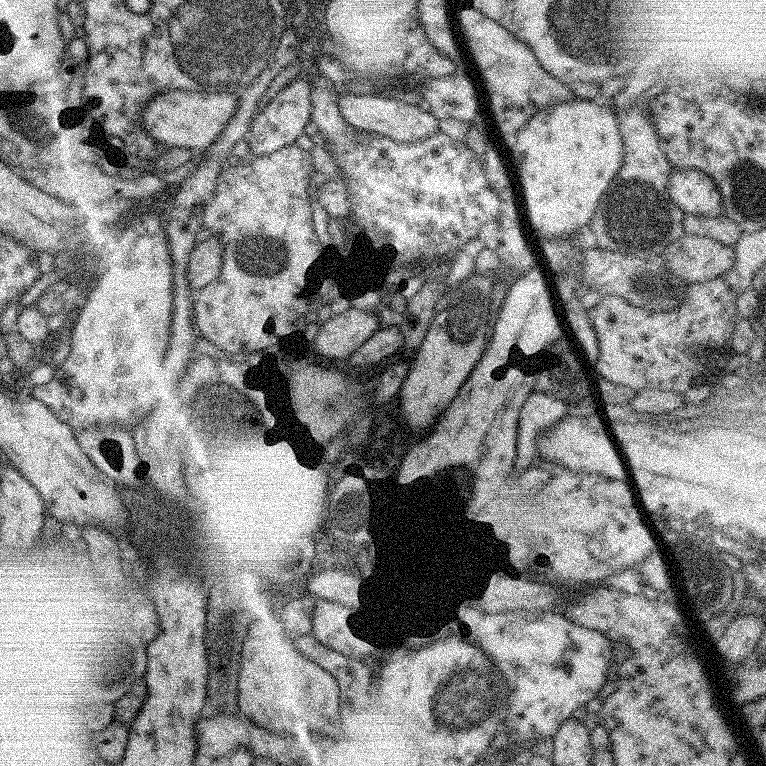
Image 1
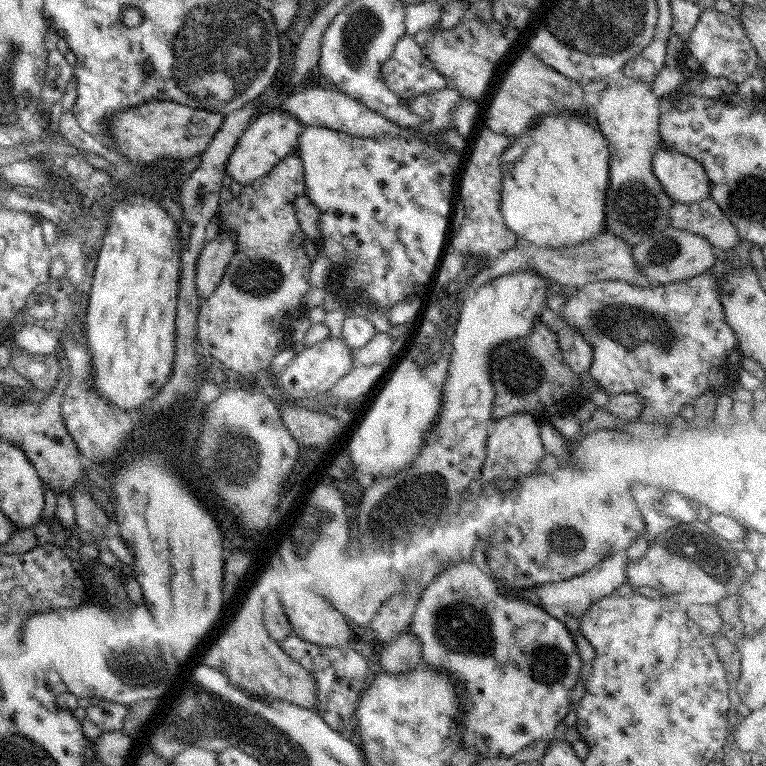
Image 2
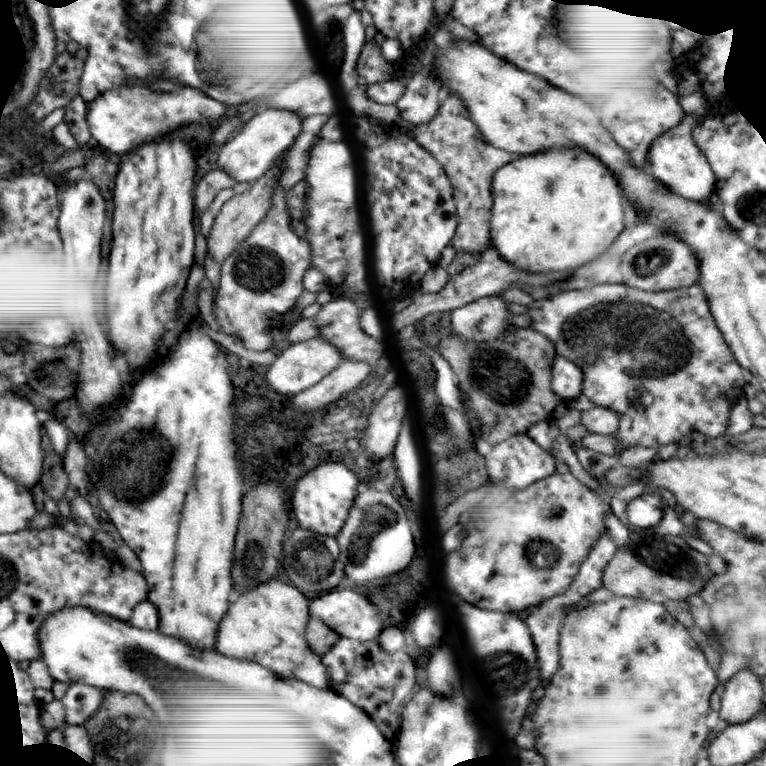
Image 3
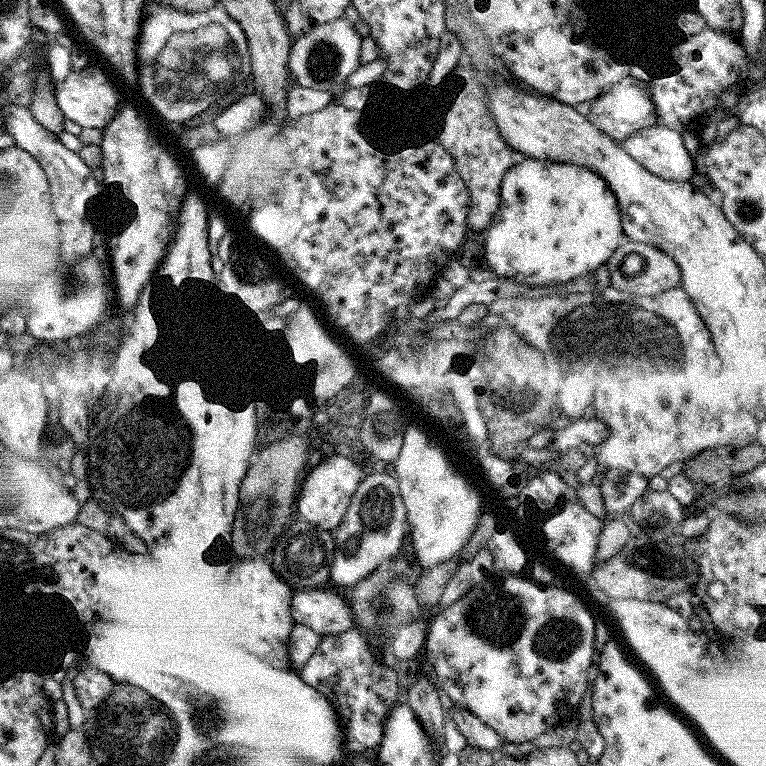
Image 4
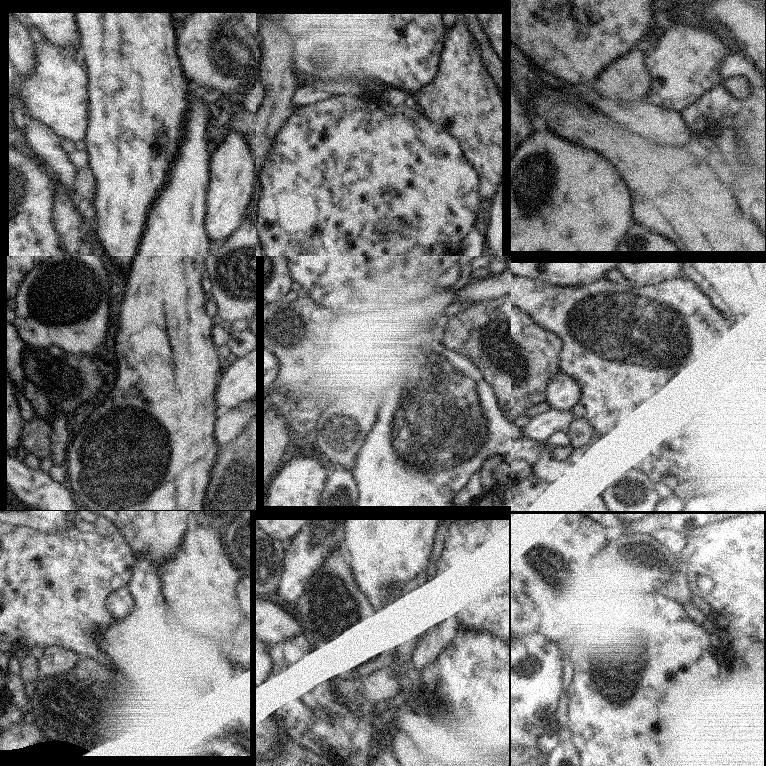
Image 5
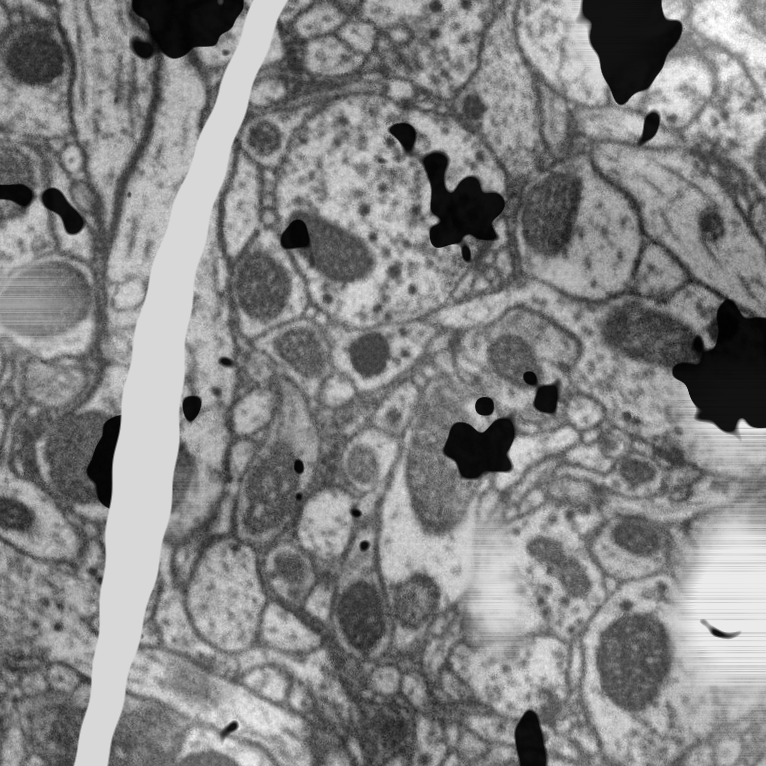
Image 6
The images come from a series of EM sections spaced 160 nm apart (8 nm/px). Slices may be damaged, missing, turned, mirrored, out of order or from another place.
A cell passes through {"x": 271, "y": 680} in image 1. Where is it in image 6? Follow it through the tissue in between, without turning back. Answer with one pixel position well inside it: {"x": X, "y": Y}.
{"x": 225, "y": 596}

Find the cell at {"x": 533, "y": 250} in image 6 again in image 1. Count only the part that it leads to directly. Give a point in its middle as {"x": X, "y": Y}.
{"x": 568, "y": 154}

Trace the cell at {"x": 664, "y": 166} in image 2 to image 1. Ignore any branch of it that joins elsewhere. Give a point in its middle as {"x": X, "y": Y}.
{"x": 692, "y": 191}

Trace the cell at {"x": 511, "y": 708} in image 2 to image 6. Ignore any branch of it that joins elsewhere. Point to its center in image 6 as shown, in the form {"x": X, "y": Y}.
{"x": 517, "y": 681}

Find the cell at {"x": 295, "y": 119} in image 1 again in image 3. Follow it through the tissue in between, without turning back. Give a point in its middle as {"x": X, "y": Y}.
{"x": 259, "y": 145}

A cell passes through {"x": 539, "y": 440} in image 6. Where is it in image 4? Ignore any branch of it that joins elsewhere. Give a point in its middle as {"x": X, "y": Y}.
{"x": 581, "y": 431}

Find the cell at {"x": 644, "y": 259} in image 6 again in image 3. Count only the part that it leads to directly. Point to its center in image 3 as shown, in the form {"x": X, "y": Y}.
{"x": 662, "y": 264}

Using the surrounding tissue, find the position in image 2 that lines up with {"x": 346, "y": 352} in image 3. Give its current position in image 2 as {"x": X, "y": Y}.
{"x": 334, "y": 367}

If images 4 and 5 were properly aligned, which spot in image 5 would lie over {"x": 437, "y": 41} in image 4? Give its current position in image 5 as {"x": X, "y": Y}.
{"x": 439, "y": 28}

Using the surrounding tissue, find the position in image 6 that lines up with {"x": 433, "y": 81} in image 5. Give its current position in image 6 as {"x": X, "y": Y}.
{"x": 475, "y": 89}

